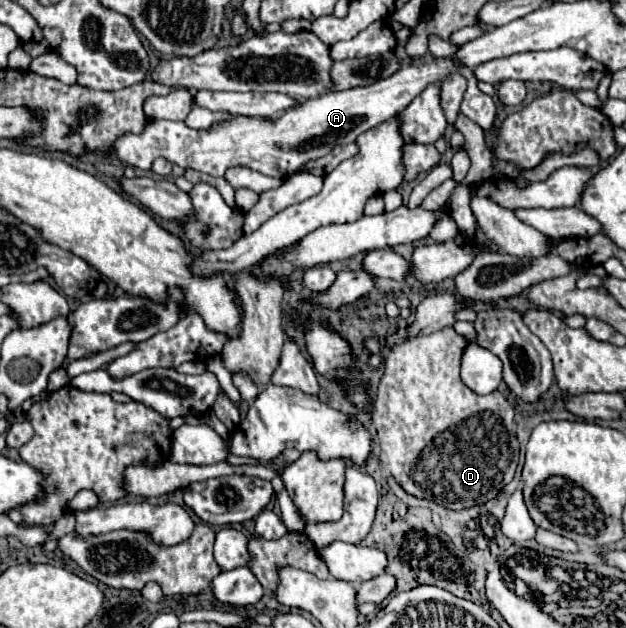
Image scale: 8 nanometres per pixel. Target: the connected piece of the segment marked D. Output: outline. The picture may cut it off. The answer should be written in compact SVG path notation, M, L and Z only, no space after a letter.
M453 326L393 344L387 350L385 372L373 406L373 422L385 468L407 494L431 500L449 510L465 510L497 498L513 480L519 462L515 410L499 390L481 396L465 386L461 380L461 356L465 348L467 338L457 334Z

